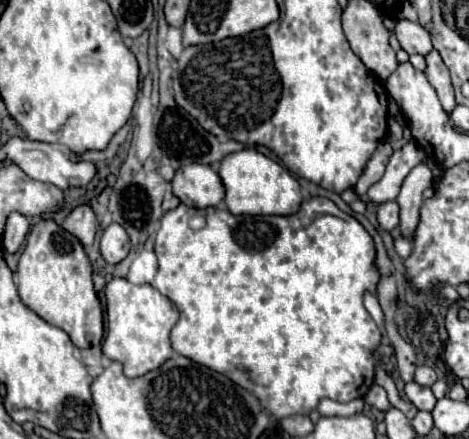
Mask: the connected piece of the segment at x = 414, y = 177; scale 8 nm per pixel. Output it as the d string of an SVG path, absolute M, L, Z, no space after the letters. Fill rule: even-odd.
M419 164L415 166L407 178L403 180L401 192L397 196L397 204L401 208L401 234L407 240L413 240L413 232L417 228L417 220L419 220L419 208L423 204L423 190L433 186L435 178L433 172L427 164Z

